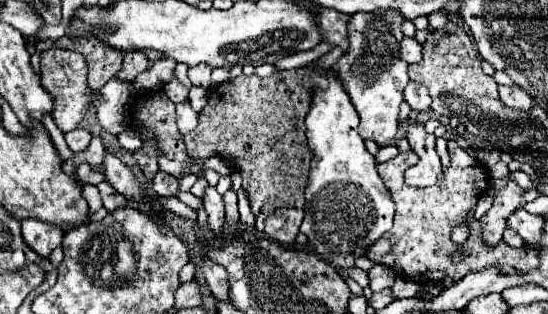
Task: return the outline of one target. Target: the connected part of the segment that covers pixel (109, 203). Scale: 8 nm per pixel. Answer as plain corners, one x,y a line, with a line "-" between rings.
101,182
97,184
99,192
101,192
101,198
103,198
103,206
109,210
109,212
115,212
119,210
121,206
127,206
127,198
123,194
119,194
109,182

